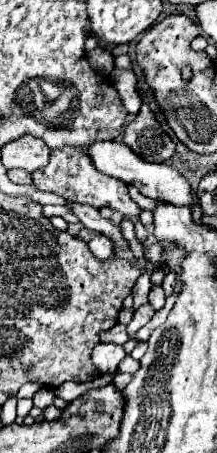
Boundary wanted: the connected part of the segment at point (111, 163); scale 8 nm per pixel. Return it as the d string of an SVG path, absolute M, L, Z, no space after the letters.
M113 140L113 142L97 142L97 144L93 144L93 146L85 148L85 150L93 158L97 170L101 170L107 176L119 178L119 180L123 180L127 184L133 184L147 198L153 198L153 200L165 202L165 204L173 204L173 206L193 206L195 204L189 182L185 180L185 176L175 166L157 164L157 162L145 162L129 146L125 146L123 142L117 142L117 140Z

